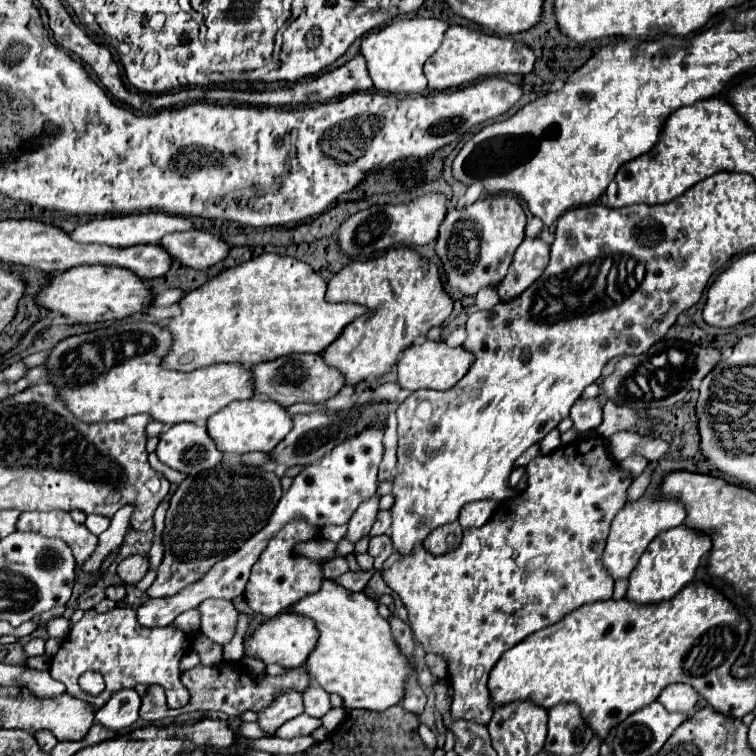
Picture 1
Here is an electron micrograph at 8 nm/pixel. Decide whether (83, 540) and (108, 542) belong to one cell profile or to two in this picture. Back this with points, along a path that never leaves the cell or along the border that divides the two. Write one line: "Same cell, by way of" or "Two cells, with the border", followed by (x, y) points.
Two cells, with the border (98, 537), (97, 550), (95, 550), (93, 556), (84, 565), (84, 569), (87, 572), (96, 572), (101, 567), (103, 560), (113, 550), (120, 548)

